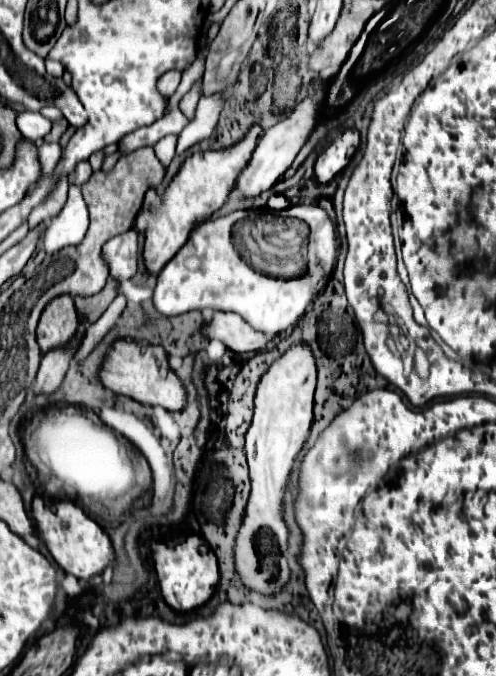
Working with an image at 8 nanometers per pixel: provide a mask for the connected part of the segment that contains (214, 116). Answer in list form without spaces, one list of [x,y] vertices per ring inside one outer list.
[[[225,92],[223,98],[201,98],[199,100],[199,106],[197,106],[197,112],[195,112],[195,120],[189,122],[183,132],[179,134],[179,142],[177,142],[177,154],[181,154],[183,150],[187,150],[189,146],[197,144],[199,140],[203,138],[209,138],[217,126],[217,120],[219,120],[219,112],[225,104],[225,100],[229,98],[231,92]]]

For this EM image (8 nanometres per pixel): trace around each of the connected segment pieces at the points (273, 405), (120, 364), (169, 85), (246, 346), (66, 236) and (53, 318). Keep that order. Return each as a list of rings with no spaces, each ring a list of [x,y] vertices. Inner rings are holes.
[[[291,344],[261,376],[255,394],[255,416],[245,436],[245,452],[251,472],[251,498],[245,520],[237,536],[235,564],[249,588],[275,594],[289,582],[287,566],[287,526],[283,522],[283,490],[287,486],[293,460],[303,448],[313,422],[313,392],[317,382],[315,354],[309,344]],[[283,544],[283,550],[279,548]]]
[[[123,338],[115,340],[113,346],[107,350],[105,360],[99,368],[99,382],[107,390],[111,390],[115,394],[129,396],[141,404],[161,406],[161,408],[173,410],[173,412],[185,408],[183,384],[177,378],[177,374],[169,368],[167,354],[165,354],[163,346],[149,344],[149,346],[141,348],[141,344],[135,340],[123,340]]]
[[[171,70],[171,72],[167,72],[167,74],[163,74],[163,76],[159,78],[157,88],[159,88],[159,92],[163,92],[165,96],[173,96],[173,92],[175,92],[177,86],[179,86],[179,82],[181,82],[181,74],[175,72],[175,70]]]
[[[215,312],[213,318],[201,328],[201,334],[209,340],[221,340],[225,346],[239,354],[263,350],[269,342],[265,334],[251,330],[251,326],[239,314],[231,312]]]
[[[71,184],[67,204],[55,218],[51,218],[51,222],[45,230],[43,248],[47,250],[47,254],[53,254],[59,248],[65,248],[71,244],[75,246],[83,240],[87,226],[89,226],[89,212],[83,202],[81,188]]]
[[[69,294],[53,298],[41,314],[37,326],[37,342],[43,352],[65,344],[77,330],[77,310]]]

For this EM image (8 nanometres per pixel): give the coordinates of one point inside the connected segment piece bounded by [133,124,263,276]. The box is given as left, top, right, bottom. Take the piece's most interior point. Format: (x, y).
(204, 181)

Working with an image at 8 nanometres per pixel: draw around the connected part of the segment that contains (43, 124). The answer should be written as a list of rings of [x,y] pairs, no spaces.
[[[21,112],[17,116],[17,124],[19,124],[21,134],[33,142],[41,140],[45,134],[51,132],[51,122],[39,112]]]

